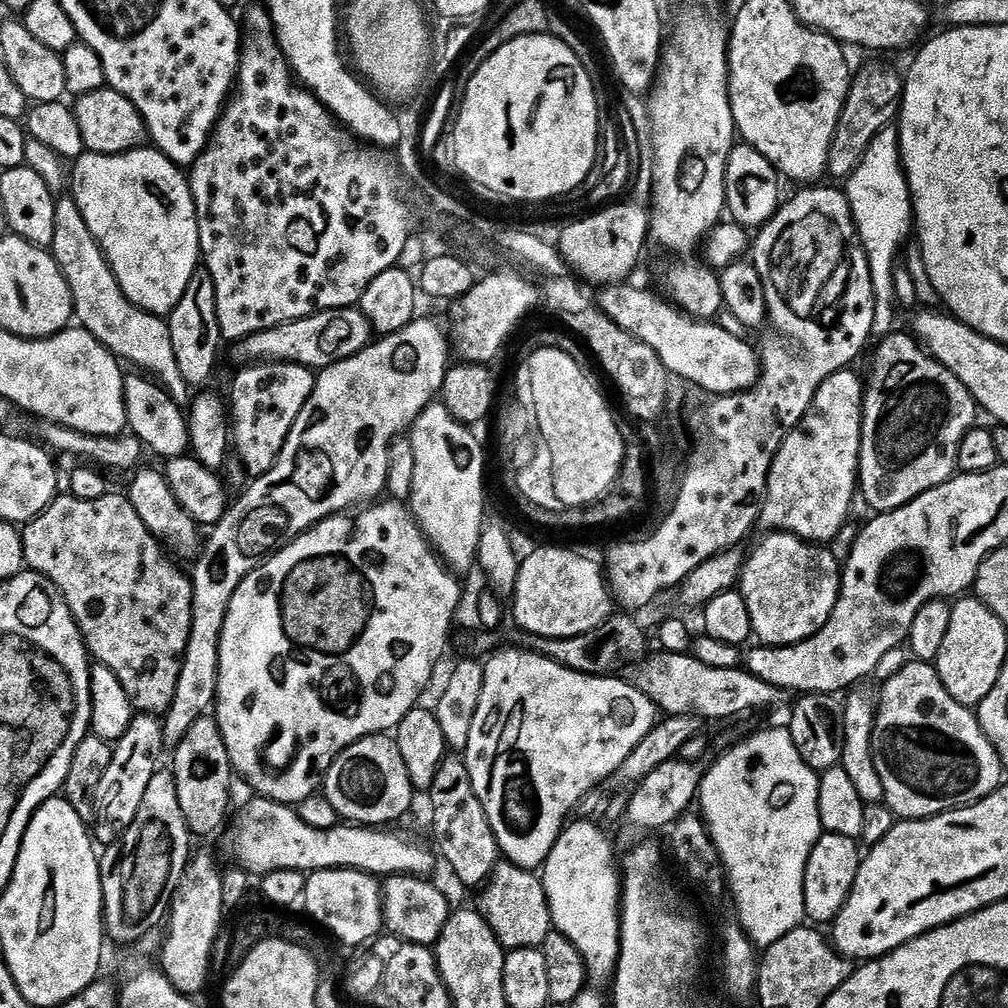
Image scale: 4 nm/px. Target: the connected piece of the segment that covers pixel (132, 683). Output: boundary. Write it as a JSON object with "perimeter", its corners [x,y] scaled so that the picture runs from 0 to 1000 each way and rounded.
{"perimeter":[[[63,490],[57,491],[56,495],[53,496],[52,500],[46,502],[44,506],[39,508],[33,516],[29,516],[27,520],[23,521],[22,531],[24,534],[24,559],[33,567],[41,567],[50,578],[60,586],[60,590],[63,591],[63,595],[67,599],[67,604],[71,607],[71,611],[75,614],[75,622],[77,624],[78,634],[81,636],[82,642],[85,644],[86,650],[90,652],[95,659],[103,659],[113,669],[113,673],[117,673],[117,677],[121,677],[121,685],[125,685],[125,688],[129,692],[132,703],[139,708],[163,708],[166,707],[167,703],[171,701],[173,696],[173,688],[177,685],[177,673],[179,672],[179,658],[183,656],[185,648],[188,646],[190,637],[190,577],[186,566],[182,567],[165,549],[162,548],[164,545],[161,543],[160,537],[156,535],[149,525],[146,524],[145,520],[141,518],[141,514],[137,512],[137,507],[130,501],[126,491],[119,490],[119,492],[112,492],[112,490],[106,490],[103,492],[76,492],[74,490]]]}

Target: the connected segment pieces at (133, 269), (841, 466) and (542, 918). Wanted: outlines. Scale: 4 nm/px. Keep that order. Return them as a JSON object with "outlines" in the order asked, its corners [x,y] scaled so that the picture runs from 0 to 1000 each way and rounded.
{"outlines":[[[[151,145],[134,147],[132,151],[122,151],[116,155],[87,151],[75,158],[70,167],[69,193],[77,208],[81,208],[81,216],[85,216],[89,232],[93,232],[99,241],[107,263],[117,276],[117,284],[121,284],[121,292],[125,292],[133,304],[154,313],[166,314],[173,304],[181,300],[181,292],[185,292],[185,284],[188,284],[188,276],[195,270],[200,258],[196,216],[187,175],[179,172],[182,170],[174,161]]],[[[845,367],[829,369],[812,382],[798,418],[778,436],[764,462],[762,484],[754,501],[755,521],[817,542],[842,519],[845,495],[851,492],[853,417],[858,390],[858,382],[853,382]]],[[[497,855],[492,858],[491,865],[479,878],[476,887],[474,904],[480,914],[488,920],[500,941],[536,940],[544,925],[549,924],[540,875],[531,864],[516,861],[513,857]]]]}

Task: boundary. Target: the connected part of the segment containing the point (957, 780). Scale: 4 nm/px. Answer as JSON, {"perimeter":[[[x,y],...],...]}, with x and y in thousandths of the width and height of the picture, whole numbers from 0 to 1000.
{"perimeter":[[[906,654],[905,659],[897,659],[881,676],[877,679],[877,684],[871,687],[871,697],[869,699],[869,719],[865,725],[865,751],[871,764],[871,772],[875,772],[875,784],[877,785],[877,798],[879,802],[889,809],[893,813],[917,813],[921,810],[933,810],[937,806],[944,806],[947,802],[960,802],[963,798],[969,798],[974,792],[978,792],[982,787],[993,781],[992,765],[994,759],[992,749],[986,744],[986,740],[978,732],[978,728],[972,719],[971,709],[965,703],[958,701],[954,696],[950,696],[935,681],[935,673],[929,668],[929,660],[925,657]]]}

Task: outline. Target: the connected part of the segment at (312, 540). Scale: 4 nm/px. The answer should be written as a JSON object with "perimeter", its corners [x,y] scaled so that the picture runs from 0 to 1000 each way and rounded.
{"perimeter":[[[374,499],[372,502],[365,502],[360,505],[361,508],[352,516],[349,510],[338,510],[323,514],[317,520],[312,521],[308,526],[304,526],[290,539],[284,541],[267,551],[257,562],[251,563],[241,577],[232,585],[232,589],[227,595],[227,601],[222,613],[222,620],[218,626],[218,664],[214,673],[214,695],[212,697],[212,713],[214,719],[218,721],[218,727],[224,738],[224,744],[228,748],[228,756],[235,771],[242,770],[242,774],[251,783],[251,787],[264,791],[265,794],[274,794],[278,798],[297,799],[297,794],[306,794],[318,781],[321,769],[327,764],[327,760],[335,752],[335,748],[339,748],[339,744],[343,744],[351,736],[355,736],[364,730],[375,730],[378,728],[388,727],[399,716],[399,712],[403,712],[403,708],[407,708],[409,702],[414,701],[418,697],[421,685],[425,678],[429,676],[429,668],[434,666],[437,650],[440,647],[440,638],[444,635],[444,626],[448,623],[448,614],[452,611],[452,606],[456,603],[456,579],[451,570],[442,563],[440,556],[437,554],[426,539],[424,533],[421,532],[420,526],[417,524],[408,507],[399,499],[397,500],[381,500]]]}

